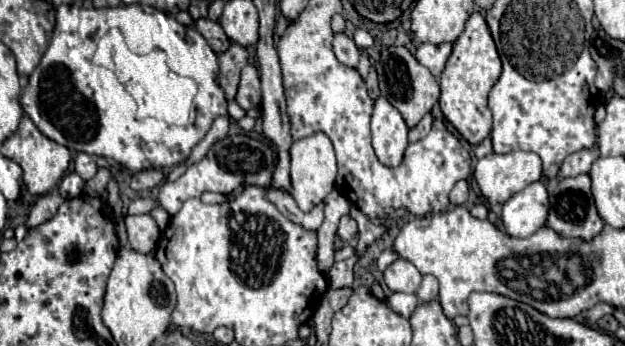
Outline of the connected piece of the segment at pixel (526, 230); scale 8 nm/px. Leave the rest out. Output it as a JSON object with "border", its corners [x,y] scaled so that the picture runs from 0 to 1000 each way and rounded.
{"border":[[[867,523],[842,535],[803,598],[806,668],[819,685],[848,685],[870,656],[877,627],[877,558]]]}

